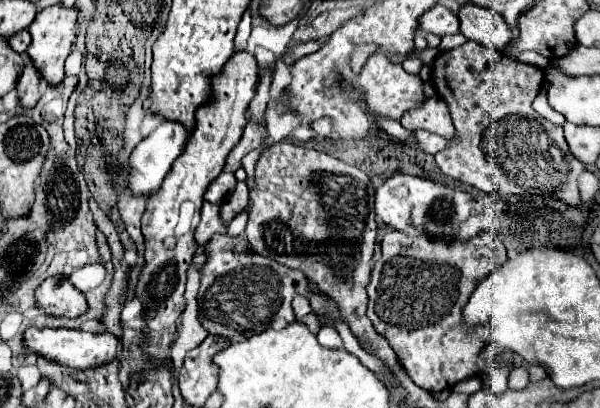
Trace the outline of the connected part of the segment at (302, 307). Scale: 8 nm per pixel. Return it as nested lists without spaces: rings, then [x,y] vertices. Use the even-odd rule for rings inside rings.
[[[296,295],[296,297],[294,297],[292,307],[294,307],[294,313],[296,313],[296,317],[298,317],[298,319],[300,319],[300,317],[304,317],[304,315],[308,315],[308,313],[312,311],[312,307],[310,307],[308,299],[306,299],[306,297],[302,297],[302,295]]]

